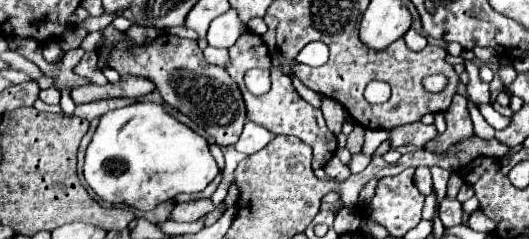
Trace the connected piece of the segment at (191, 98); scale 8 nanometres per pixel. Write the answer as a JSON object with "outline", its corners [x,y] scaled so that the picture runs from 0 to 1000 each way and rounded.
{"outline":[[[206,100],[195,126],[195,151],[198,167],[191,201],[206,201],[210,184],[217,184],[217,209],[210,218],[202,268],[214,276],[225,310],[248,310],[285,335],[312,427],[327,435],[346,477],[365,485],[369,519],[388,544],[388,561],[399,569],[414,611],[448,594],[463,519],[463,444],[456,385],[448,351],[440,351],[425,285],[399,276],[384,251],[384,218],[376,209],[372,167],[346,167],[323,142],[304,142],[301,167],[293,167],[285,192],[267,192],[240,226],[240,159],[233,134],[217,126]]]}

